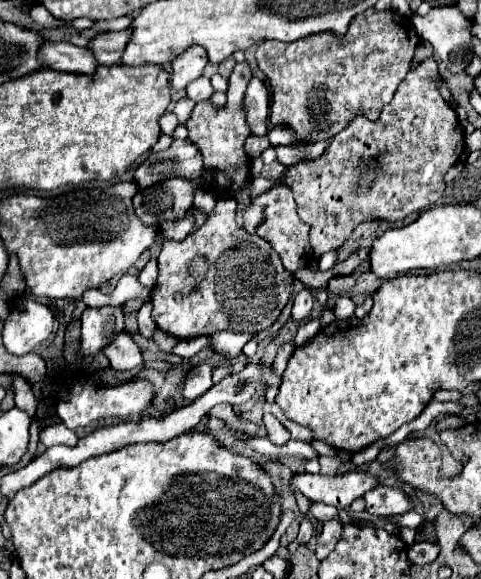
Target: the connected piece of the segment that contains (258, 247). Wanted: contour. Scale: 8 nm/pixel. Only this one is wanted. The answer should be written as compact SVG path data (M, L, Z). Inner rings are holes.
M220 198L214 212L208 216L208 220L196 230L190 232L184 240L174 242L174 240L164 240L160 256L158 256L158 280L156 286L152 288L152 320L156 326L180 340L184 338L196 338L196 336L208 336L212 332L220 330L238 330L238 332L262 332L266 330L282 312L290 298L290 286L292 274L282 268L282 262L278 260L278 254L272 250L272 246L262 240L260 236L252 236L244 232L234 220L234 210L236 210L236 200L234 198ZM194 254L204 254L212 260L212 268L208 270L206 278L194 280L188 274L188 262L192 260Z

